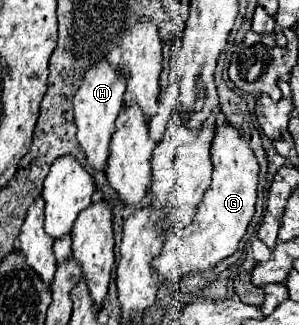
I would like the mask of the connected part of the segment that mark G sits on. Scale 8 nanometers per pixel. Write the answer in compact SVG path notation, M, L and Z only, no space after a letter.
M225 123L213 129L215 137L211 141L211 161L213 161L213 181L211 187L205 191L203 203L193 217L193 221L169 233L161 255L153 261L153 269L159 277L177 281L179 277L199 269L205 271L219 263L221 259L233 255L241 237L245 235L253 215L255 215L255 201L257 201L257 183L259 183L259 161L241 133Z

